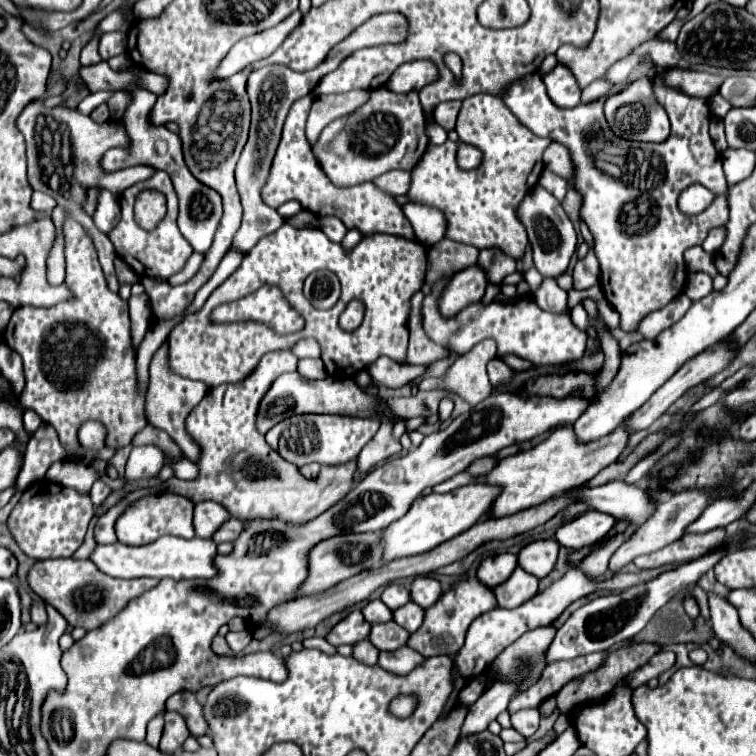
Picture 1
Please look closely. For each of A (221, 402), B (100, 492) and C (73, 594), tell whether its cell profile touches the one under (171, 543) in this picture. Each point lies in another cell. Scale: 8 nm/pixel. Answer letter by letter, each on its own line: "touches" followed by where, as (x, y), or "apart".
A: touches (108, 543)
B: apart
C: touches (120, 577)

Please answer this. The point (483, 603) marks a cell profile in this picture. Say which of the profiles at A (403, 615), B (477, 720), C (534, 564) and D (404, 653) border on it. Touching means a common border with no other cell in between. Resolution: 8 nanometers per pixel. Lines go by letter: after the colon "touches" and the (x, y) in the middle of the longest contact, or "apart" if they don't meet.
A: touches (421, 624)
B: apart
C: apart
D: touches (417, 651)

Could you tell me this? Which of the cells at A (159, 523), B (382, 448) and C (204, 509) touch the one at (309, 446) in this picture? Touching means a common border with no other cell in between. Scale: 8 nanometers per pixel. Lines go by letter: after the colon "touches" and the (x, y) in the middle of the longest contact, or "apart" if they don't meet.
A: apart
B: touches (368, 443)
C: apart

